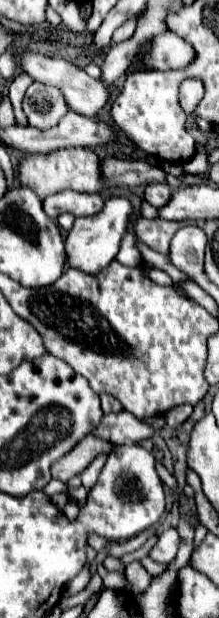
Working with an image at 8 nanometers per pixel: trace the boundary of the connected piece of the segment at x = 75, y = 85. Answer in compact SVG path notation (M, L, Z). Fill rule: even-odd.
M23 53L19 57L19 67L23 69L23 73L31 75L35 81L41 81L45 85L53 85L53 87L61 89L65 99L67 99L67 103L69 103L69 107L75 113L81 113L81 115L87 115L87 117L95 117L111 97L111 85L105 85L105 81L101 81L101 79L89 77L83 69L73 67L63 57L45 57L45 55L37 55L37 53L25 55Z

